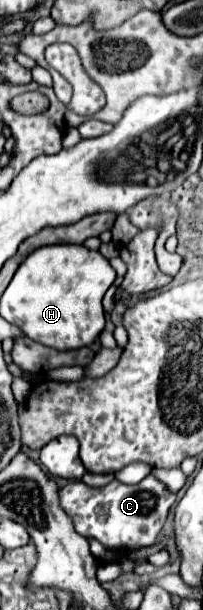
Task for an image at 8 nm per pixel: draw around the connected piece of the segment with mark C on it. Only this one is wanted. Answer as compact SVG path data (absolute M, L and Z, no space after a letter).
M147 475L137 485L125 485L113 479L105 487L89 487L83 481L71 481L59 491L59 499L65 513L73 519L77 533L83 537L95 537L107 549L131 549L157 543L169 507L177 497L153 475Z

